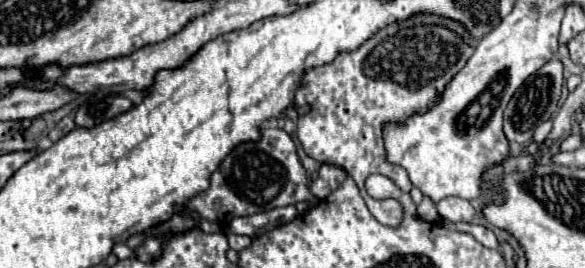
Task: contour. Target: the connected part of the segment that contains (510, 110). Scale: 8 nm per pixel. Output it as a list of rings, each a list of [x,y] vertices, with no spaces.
[[[553,57],[547,65],[543,65],[537,73],[533,73],[511,97],[507,109],[505,109],[505,135],[509,141],[517,141],[521,145],[527,145],[533,141],[533,131],[543,121],[551,119],[557,111],[557,103],[561,99],[561,87],[563,87],[563,63]]]

